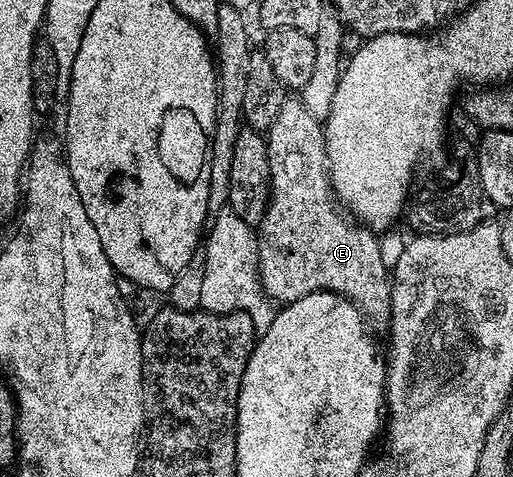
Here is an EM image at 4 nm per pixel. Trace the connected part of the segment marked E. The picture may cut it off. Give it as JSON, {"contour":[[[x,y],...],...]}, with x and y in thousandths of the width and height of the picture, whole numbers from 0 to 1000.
{"contour":[[[581,205],[556,208],[534,264],[519,279],[522,338],[530,382],[522,405],[522,436],[503,472],[503,549],[507,595],[522,627],[540,639],[569,637],[581,625],[596,625],[606,612],[655,612],[692,637],[704,662],[727,690],[758,677],[764,667],[764,591],[760,564],[745,553],[739,501],[723,480],[682,457],[647,398],[639,369],[639,325],[632,304],[632,270],[626,254],[598,235]]]}

